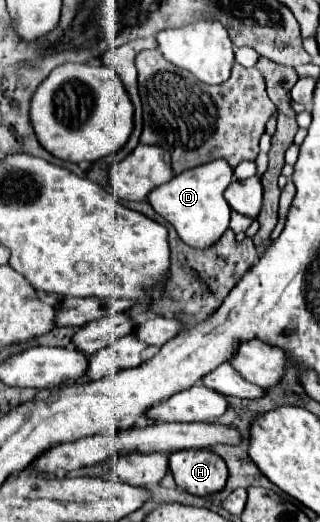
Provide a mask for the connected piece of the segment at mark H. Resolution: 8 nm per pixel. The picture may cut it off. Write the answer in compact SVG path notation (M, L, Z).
M182 450L168 456L170 472L178 486L194 496L206 496L222 490L228 478L224 460L212 450Z

